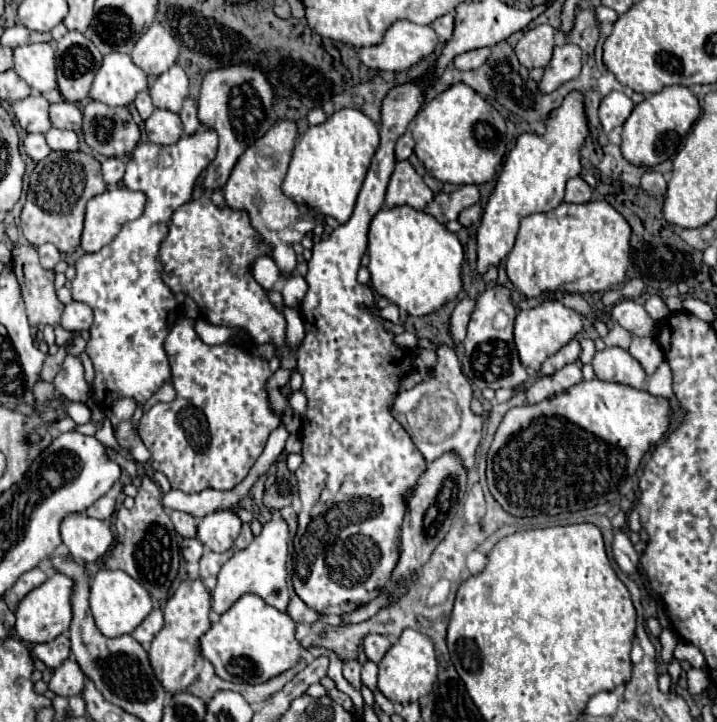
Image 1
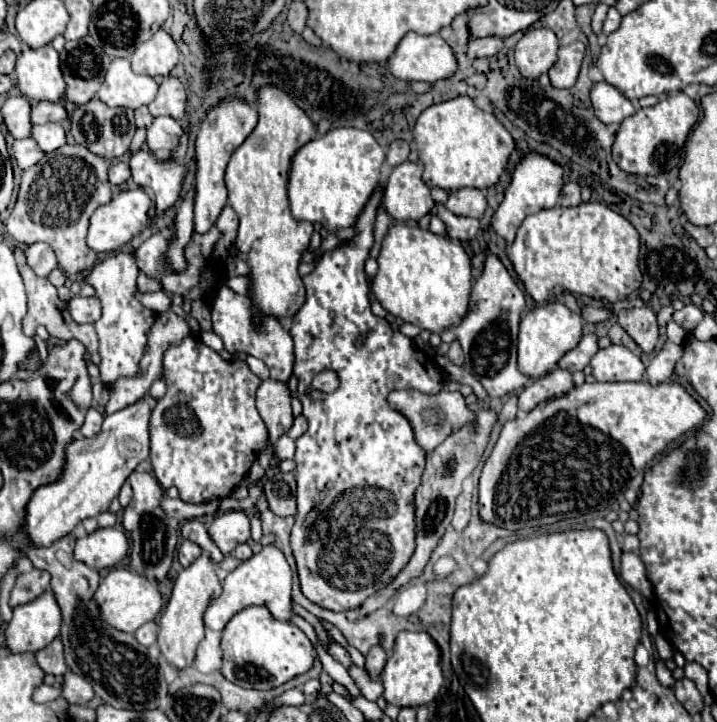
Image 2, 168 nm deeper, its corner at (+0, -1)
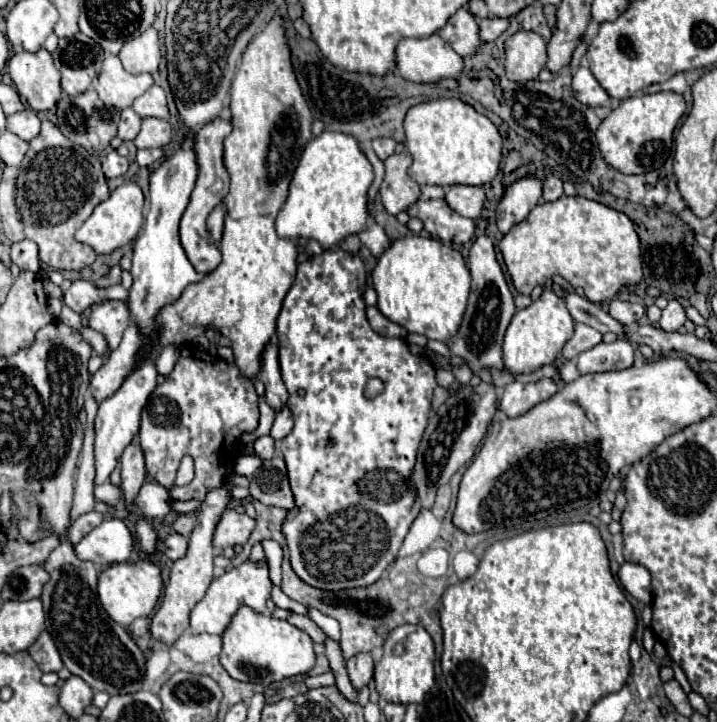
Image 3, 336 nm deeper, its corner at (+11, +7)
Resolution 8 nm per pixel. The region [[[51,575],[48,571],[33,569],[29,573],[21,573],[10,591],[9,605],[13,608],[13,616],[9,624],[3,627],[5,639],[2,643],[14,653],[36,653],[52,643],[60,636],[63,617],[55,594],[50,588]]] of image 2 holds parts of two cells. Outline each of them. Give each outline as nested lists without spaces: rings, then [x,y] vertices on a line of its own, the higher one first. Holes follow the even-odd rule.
[[[33,569],[29,573],[21,573],[15,580],[10,591],[9,605],[11,608],[29,603],[50,589],[51,575],[48,571]]]
[[[50,588],[29,603],[13,608],[12,619],[2,629],[2,632],[5,631],[5,639],[2,640],[2,643],[14,653],[36,653],[60,636],[62,621],[59,604]]]

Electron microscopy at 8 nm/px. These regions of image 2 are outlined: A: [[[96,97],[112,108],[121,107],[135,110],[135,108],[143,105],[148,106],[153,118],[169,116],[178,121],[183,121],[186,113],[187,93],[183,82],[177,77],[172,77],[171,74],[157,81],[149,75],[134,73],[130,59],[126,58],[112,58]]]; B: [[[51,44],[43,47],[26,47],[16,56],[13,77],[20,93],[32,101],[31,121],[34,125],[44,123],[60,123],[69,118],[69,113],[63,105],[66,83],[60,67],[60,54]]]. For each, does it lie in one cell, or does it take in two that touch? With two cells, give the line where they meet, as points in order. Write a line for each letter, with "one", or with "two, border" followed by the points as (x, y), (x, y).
A: two, border (159, 81), (154, 99), (148, 106)
B: two, border (61, 102), (43, 99), (36, 100), (33, 103)

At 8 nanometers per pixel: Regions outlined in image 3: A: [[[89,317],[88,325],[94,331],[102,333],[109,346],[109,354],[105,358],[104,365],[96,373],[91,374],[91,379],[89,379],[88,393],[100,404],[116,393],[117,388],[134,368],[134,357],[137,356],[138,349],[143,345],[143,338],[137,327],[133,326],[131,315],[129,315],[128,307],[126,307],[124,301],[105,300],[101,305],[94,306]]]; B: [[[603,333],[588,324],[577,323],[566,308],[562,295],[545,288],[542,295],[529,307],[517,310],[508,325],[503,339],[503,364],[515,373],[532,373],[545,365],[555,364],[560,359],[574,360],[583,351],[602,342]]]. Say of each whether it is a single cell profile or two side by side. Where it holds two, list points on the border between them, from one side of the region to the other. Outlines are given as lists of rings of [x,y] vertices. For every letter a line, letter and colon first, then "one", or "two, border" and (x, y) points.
A: two, border (131, 322), (123, 331), (119, 345), (109, 352)
B: two, border (575, 322), (573, 334), (561, 348), (560, 358)

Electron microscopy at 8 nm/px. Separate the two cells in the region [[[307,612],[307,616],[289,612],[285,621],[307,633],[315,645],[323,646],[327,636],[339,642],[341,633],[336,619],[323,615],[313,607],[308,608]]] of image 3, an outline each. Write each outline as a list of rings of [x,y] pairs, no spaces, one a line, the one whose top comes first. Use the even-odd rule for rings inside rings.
[[[313,607],[308,608],[307,612],[307,617],[316,623],[316,625],[318,625],[318,627],[324,631],[326,636],[331,637],[336,642],[339,642],[341,633],[339,623],[336,622],[336,619],[328,617],[328,615],[323,615],[323,613],[313,609]]]
[[[289,612],[286,620],[294,627],[301,629],[304,633],[307,633],[315,645],[323,646],[324,641],[326,640],[326,634],[324,631],[316,625],[313,621],[310,620],[306,615],[297,615],[296,613]]]

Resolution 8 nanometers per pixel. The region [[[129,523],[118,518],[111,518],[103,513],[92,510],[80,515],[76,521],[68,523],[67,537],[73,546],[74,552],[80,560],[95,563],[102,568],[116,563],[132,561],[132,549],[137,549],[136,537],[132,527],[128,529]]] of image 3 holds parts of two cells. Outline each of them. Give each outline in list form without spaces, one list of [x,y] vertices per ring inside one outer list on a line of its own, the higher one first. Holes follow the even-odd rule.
[[[92,510],[84,515],[80,515],[76,521],[68,523],[69,530],[67,531],[67,537],[69,543],[72,546],[78,545],[81,539],[98,527],[102,521],[105,521],[107,515],[98,511]]]
[[[107,516],[98,527],[73,546],[80,560],[95,563],[102,568],[116,563],[132,561],[132,549],[137,549],[136,537],[129,523]]]

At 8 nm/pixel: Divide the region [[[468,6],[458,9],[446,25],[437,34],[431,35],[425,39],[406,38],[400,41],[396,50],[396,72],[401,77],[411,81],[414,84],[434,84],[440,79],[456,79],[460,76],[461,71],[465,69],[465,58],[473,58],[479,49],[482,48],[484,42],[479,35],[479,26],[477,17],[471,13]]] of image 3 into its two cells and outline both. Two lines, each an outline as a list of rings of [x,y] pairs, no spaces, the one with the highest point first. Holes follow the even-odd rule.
[[[468,8],[458,9],[442,30],[437,32],[463,58],[473,58],[484,44],[479,35],[477,17]]]
[[[440,35],[402,39],[397,46],[395,70],[414,84],[434,84],[440,79],[457,80],[464,69],[465,58]]]

